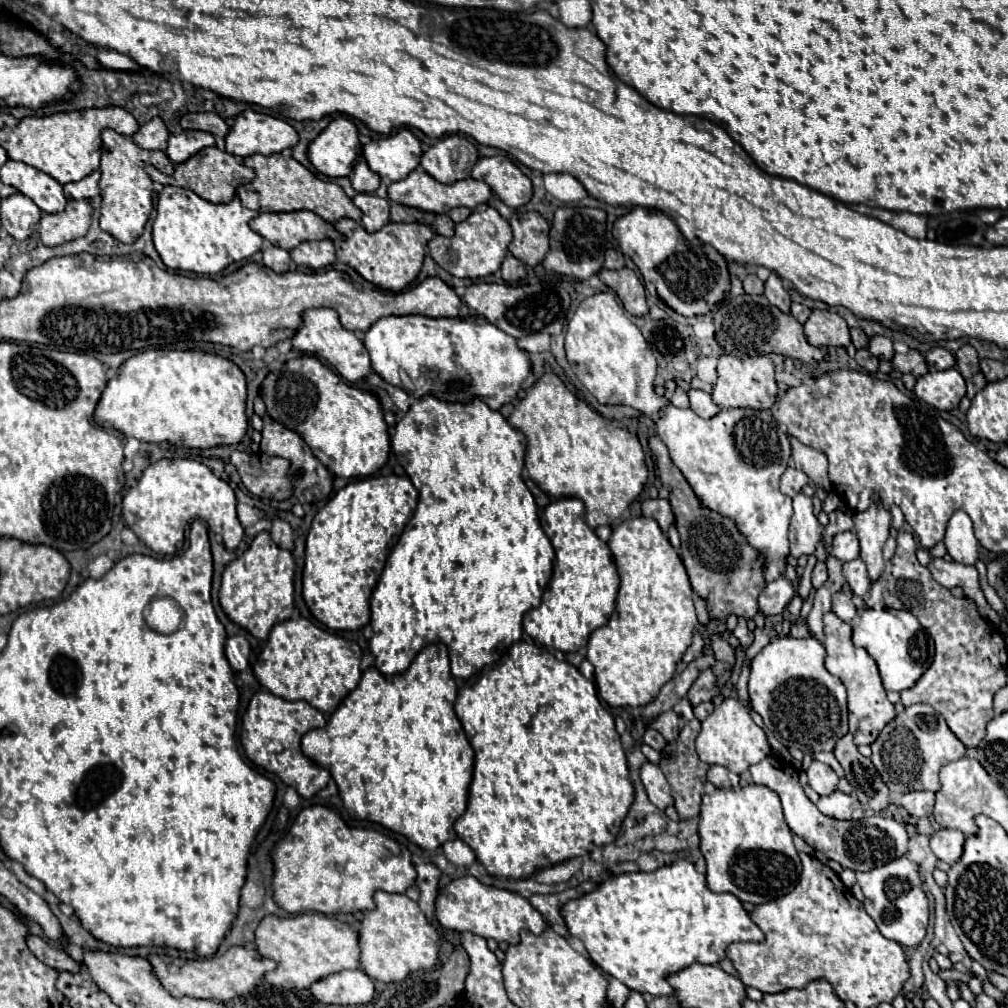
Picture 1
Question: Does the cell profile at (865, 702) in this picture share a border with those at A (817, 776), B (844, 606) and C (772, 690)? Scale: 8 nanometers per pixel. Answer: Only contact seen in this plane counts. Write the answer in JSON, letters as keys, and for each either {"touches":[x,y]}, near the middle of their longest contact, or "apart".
{"A":"apart","B":{"touches":[840,618]},"C":{"touches":[840,680]}}

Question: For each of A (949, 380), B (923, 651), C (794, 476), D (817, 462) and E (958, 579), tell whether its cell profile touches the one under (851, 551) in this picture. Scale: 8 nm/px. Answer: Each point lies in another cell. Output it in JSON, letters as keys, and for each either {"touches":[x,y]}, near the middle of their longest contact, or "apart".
{"A":"apart","B":"apart","C":"apart","D":"apart","E":"apart"}

